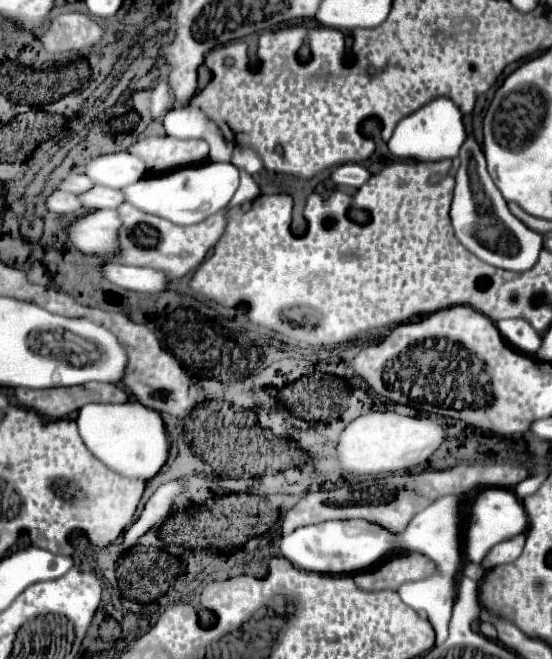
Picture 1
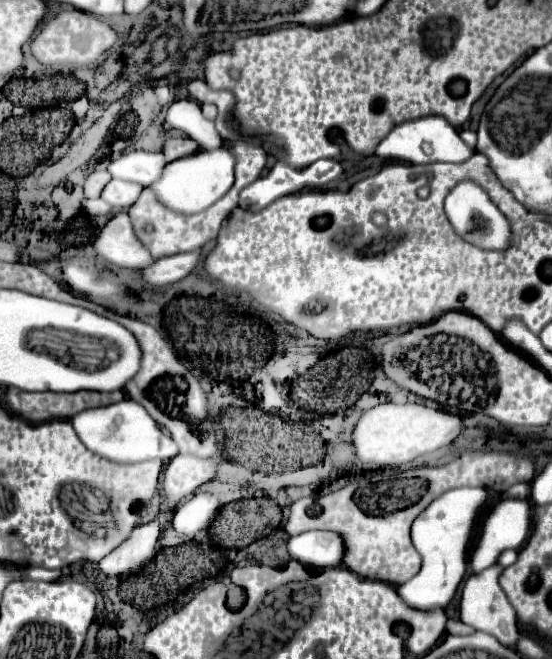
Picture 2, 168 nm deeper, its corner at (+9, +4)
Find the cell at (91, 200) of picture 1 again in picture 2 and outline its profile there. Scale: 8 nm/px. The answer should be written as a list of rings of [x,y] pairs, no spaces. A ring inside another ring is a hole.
[[[112,179],[104,191],[102,191],[102,199],[108,201],[110,205],[118,207],[118,209],[124,209],[124,207],[130,207],[136,203],[136,199],[140,197],[142,193],[142,185],[138,183],[130,183],[130,181],[122,181],[122,179]]]

